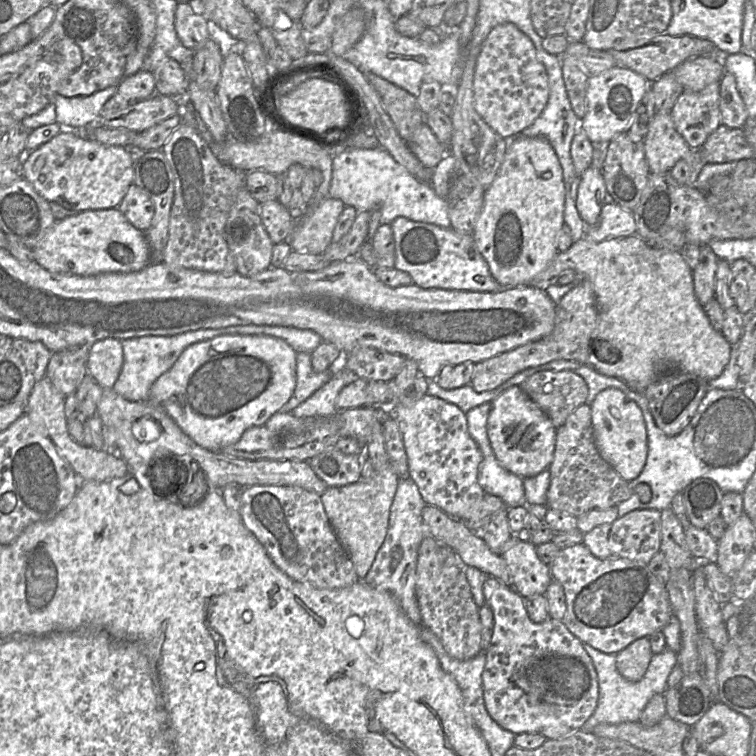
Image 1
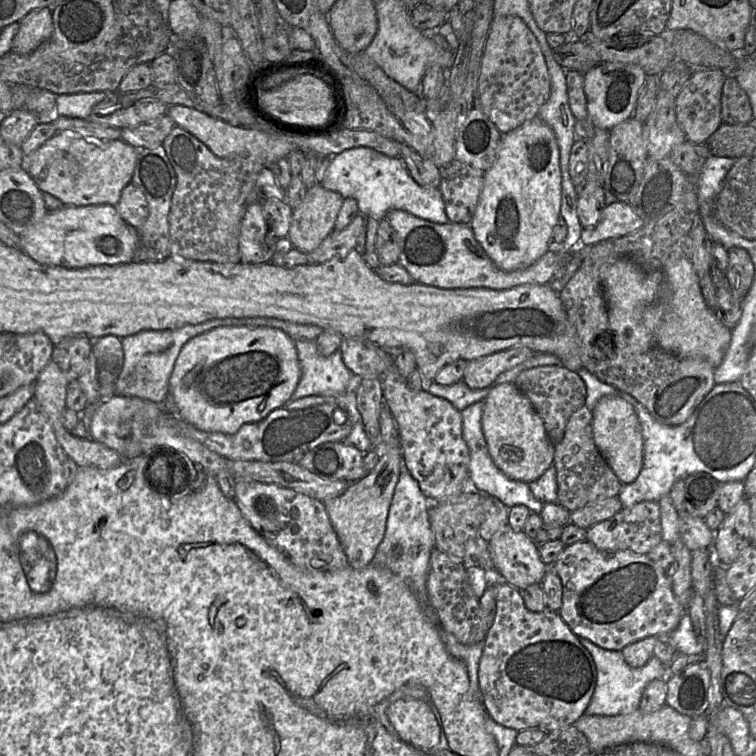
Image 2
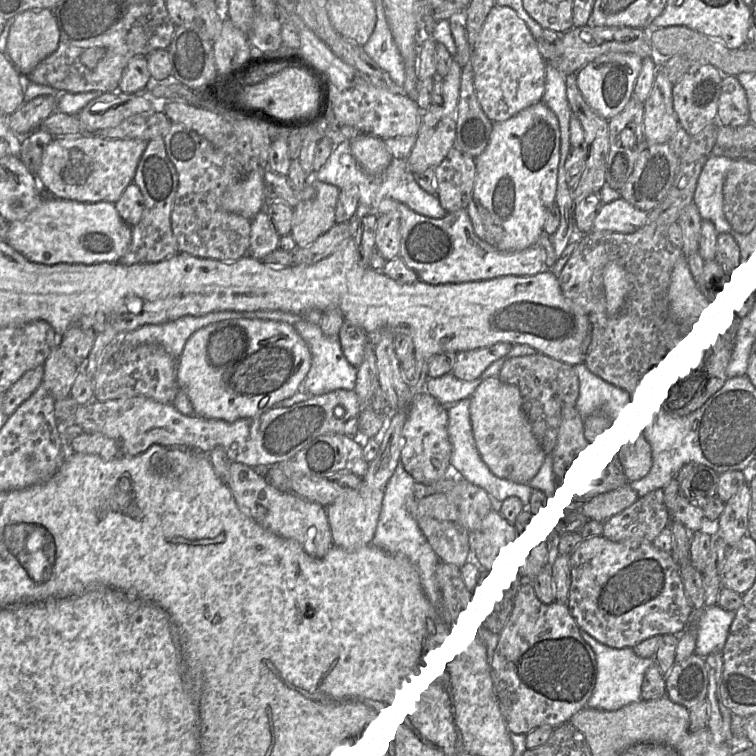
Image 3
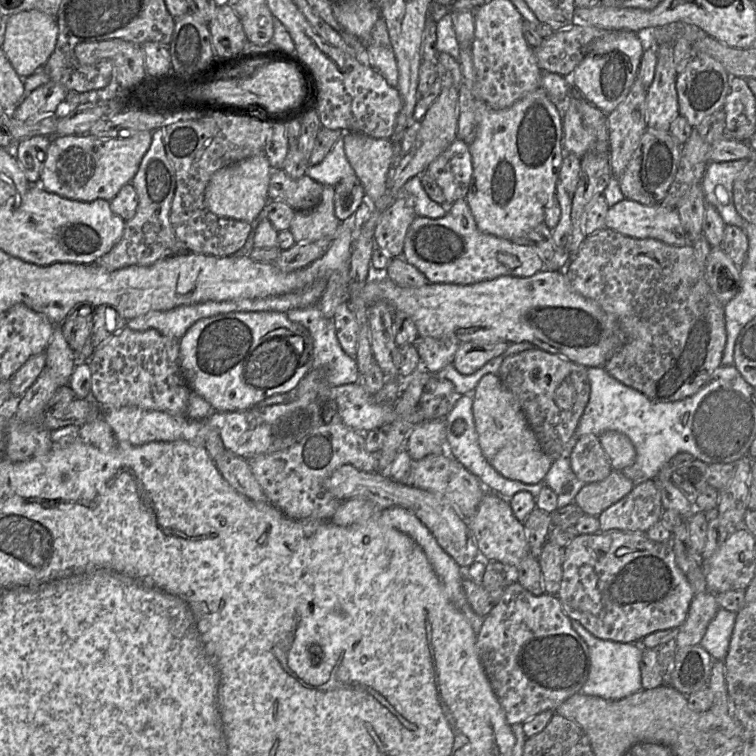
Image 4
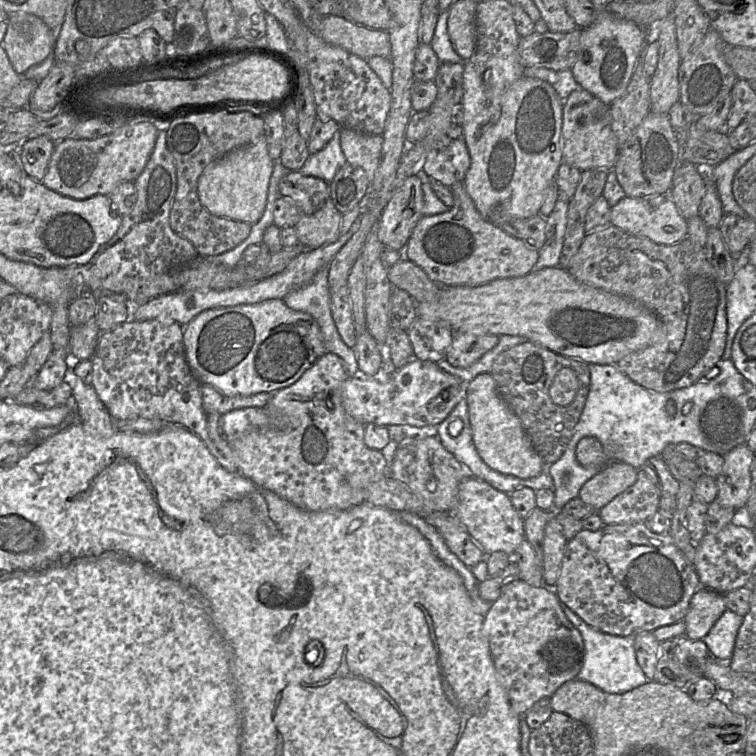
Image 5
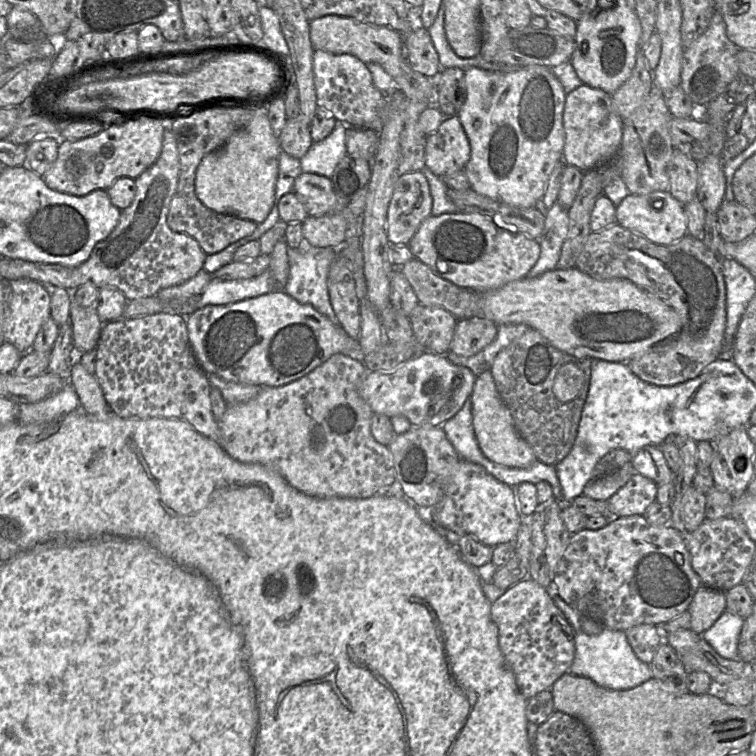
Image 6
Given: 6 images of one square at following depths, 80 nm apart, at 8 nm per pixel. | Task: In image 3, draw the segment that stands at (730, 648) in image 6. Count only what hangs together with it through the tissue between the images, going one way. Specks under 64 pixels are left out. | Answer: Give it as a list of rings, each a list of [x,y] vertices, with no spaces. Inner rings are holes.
[[[718,605],[694,610],[690,620],[695,623],[696,646],[694,653],[705,658],[712,652],[722,652],[736,611]]]

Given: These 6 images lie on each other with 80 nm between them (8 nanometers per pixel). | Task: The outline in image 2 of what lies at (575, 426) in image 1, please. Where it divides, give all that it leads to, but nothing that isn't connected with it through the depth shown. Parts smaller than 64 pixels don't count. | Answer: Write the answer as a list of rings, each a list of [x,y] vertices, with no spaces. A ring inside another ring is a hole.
[[[586,405],[572,414],[563,439],[555,445],[554,465],[558,485],[557,503],[570,512],[589,502],[618,496],[623,487],[595,444],[592,411]]]

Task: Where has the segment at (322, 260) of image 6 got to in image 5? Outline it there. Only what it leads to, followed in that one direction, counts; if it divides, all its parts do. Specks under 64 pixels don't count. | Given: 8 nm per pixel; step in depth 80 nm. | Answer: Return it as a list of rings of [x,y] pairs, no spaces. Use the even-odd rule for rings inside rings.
[[[329,266],[317,272],[314,278],[303,287],[289,292],[284,301],[295,311],[311,315],[318,323],[326,353],[339,356],[349,377],[358,374],[359,367],[354,348],[349,348],[342,340],[330,309],[328,284]]]

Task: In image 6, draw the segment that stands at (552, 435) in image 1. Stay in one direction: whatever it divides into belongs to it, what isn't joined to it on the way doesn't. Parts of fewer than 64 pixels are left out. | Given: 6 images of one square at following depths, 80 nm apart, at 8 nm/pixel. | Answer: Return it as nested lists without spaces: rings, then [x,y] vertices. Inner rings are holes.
[[[489,370],[477,376],[470,400],[475,436],[481,451],[490,461],[511,468],[527,468],[538,460],[531,446],[518,433],[511,412],[501,399]]]

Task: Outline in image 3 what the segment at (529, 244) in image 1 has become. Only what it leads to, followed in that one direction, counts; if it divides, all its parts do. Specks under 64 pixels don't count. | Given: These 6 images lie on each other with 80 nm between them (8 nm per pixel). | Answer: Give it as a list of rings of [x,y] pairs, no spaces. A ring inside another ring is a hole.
[[[542,101],[521,110],[508,120],[493,122],[493,130],[489,143],[485,150],[475,158],[476,176],[472,199],[467,207],[467,212],[471,218],[474,231],[481,240],[504,252],[521,251],[536,244],[540,235],[544,232],[548,211],[556,205],[558,167],[560,162],[560,136],[560,127],[557,116]]]

